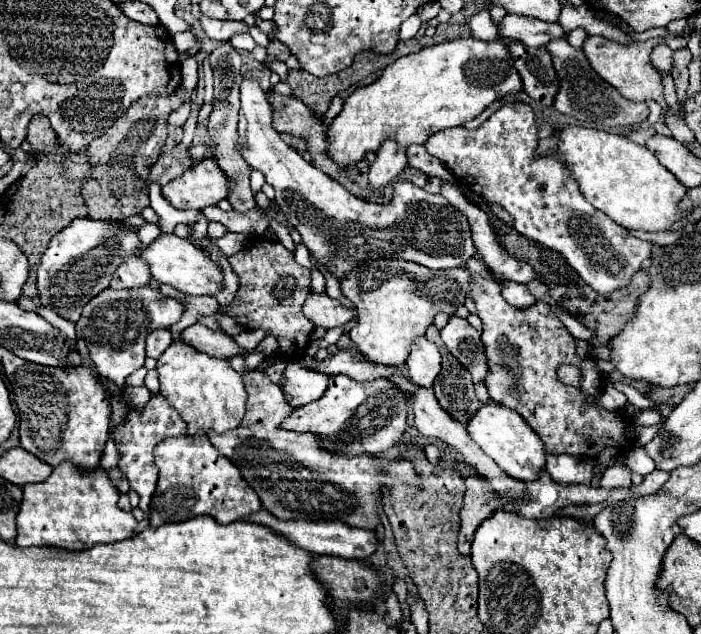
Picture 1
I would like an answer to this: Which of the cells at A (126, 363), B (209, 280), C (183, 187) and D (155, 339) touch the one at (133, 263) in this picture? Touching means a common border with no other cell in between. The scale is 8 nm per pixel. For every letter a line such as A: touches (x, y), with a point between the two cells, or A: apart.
A: touches (128, 288)
B: touches (146, 263)
C: apart
D: apart

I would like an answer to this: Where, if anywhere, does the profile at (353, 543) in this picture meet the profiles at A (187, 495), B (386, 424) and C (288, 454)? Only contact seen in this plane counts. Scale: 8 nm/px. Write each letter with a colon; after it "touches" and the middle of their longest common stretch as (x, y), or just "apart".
A: touches (254, 513)
B: apart
C: touches (315, 521)

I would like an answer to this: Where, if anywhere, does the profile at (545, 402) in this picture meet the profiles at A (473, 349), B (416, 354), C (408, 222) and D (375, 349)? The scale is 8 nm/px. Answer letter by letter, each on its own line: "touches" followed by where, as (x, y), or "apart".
A: touches (486, 357)
B: apart
C: touches (468, 258)
D: touches (468, 280)

